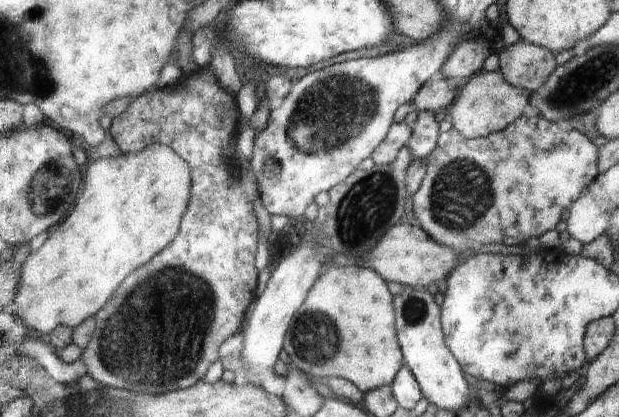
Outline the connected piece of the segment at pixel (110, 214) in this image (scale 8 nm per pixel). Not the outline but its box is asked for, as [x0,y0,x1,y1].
[16,144,193,338]

